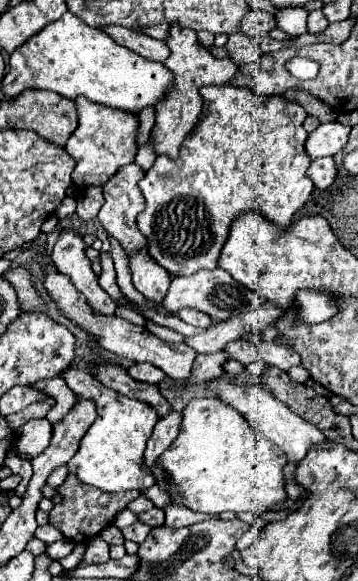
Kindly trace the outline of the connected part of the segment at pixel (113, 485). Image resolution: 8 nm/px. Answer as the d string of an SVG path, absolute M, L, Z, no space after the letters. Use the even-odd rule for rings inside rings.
M69 365L61 377L65 379L67 387L83 397L93 399L97 403L97 419L87 429L85 437L81 439L81 445L77 453L67 463L69 473L75 473L81 481L87 485L93 485L103 491L127 491L127 489L147 489L155 483L155 477L143 469L143 449L147 443L147 437L151 435L151 429L155 427L159 415L157 411L137 399L129 399L113 389L107 389L99 381L95 381L87 371Z

